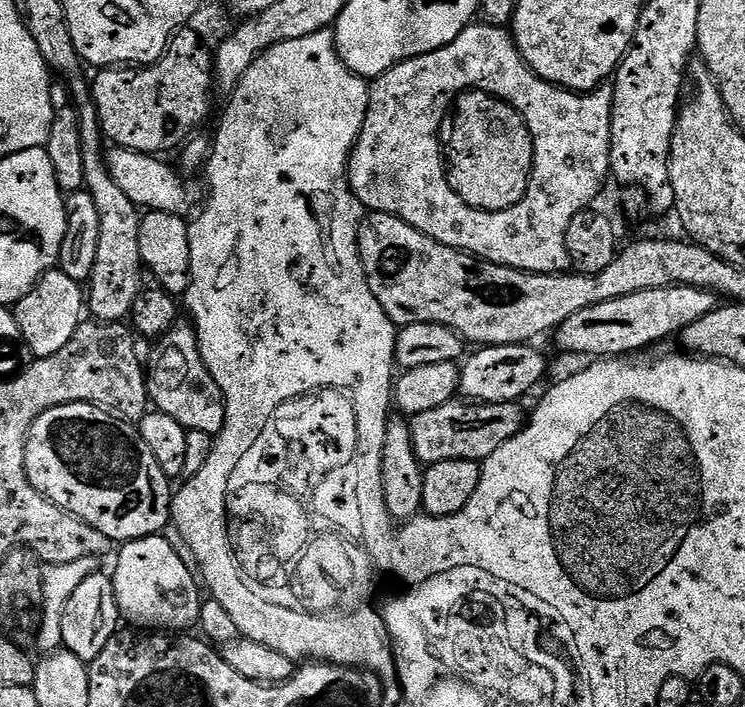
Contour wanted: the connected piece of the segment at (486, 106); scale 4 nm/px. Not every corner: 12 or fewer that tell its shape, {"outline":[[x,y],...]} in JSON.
{"outline":[[496,96],[457,97],[449,186],[483,212],[528,191],[533,140]]}

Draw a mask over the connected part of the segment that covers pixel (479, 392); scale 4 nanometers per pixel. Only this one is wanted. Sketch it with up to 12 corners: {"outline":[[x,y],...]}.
{"outline":[[531,343],[484,346],[463,361],[459,395],[511,404],[544,376]]}

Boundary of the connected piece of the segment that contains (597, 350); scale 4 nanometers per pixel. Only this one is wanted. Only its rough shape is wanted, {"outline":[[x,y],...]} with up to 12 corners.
{"outline":[[694,286],[638,290],[554,333],[588,358],[640,354],[706,318],[718,297]]}

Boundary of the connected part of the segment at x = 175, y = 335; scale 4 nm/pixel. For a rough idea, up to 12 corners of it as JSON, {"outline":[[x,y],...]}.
{"outline":[[180,322],[146,360],[148,399],[189,432],[220,433],[224,395]]}

